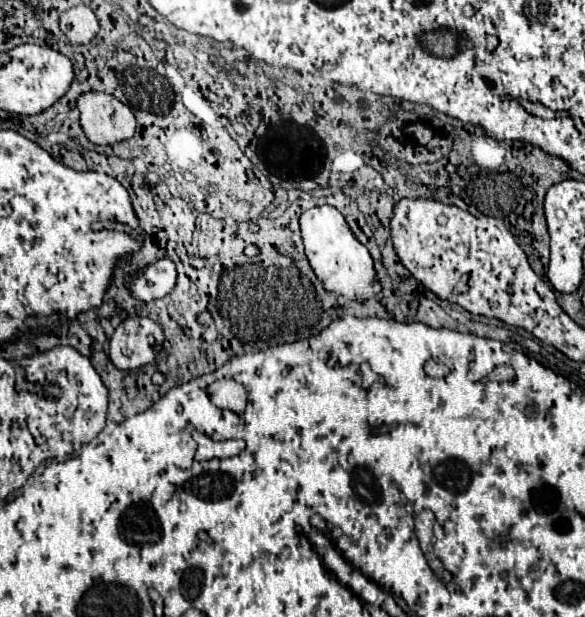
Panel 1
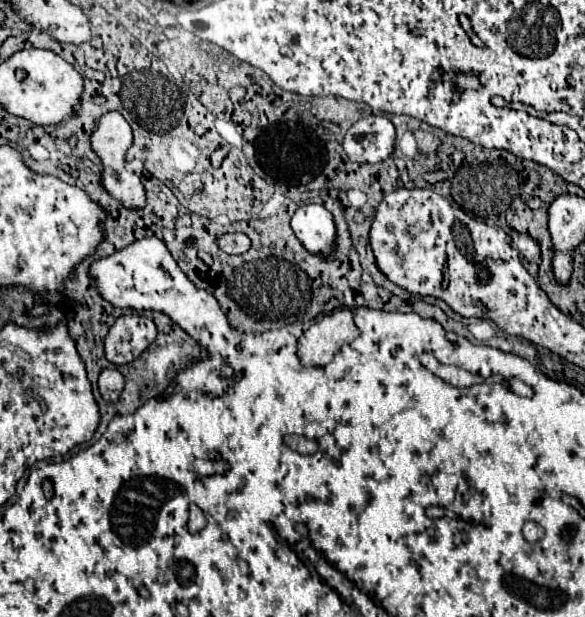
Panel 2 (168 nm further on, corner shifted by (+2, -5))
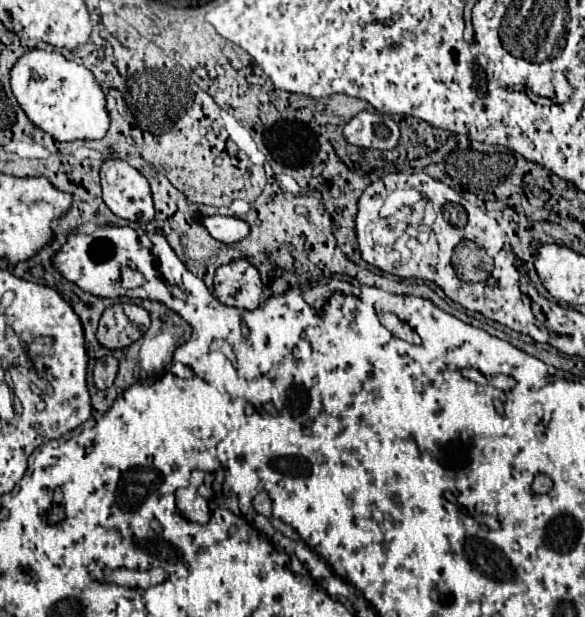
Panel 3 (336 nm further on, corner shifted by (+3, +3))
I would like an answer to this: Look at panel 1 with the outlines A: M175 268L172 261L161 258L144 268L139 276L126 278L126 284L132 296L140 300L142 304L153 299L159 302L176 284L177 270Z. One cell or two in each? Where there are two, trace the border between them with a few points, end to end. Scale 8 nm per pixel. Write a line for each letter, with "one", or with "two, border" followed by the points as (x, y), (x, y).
A: one

